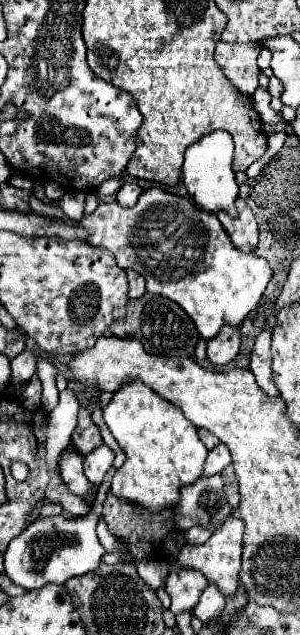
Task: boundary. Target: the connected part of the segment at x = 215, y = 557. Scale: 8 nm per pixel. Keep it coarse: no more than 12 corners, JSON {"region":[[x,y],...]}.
{"region":[[229,517],[203,545],[185,543],[171,567],[197,569],[235,595],[243,521]]}

